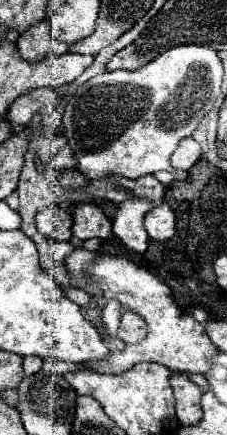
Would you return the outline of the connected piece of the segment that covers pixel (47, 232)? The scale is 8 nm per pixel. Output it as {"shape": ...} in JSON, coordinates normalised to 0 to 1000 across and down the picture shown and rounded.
{"shape":[[[260,471],[189,476],[154,499],[163,531],[207,549],[251,549],[251,554],[304,554],[313,549],[313,513],[322,513],[313,490],[269,480]]]}

